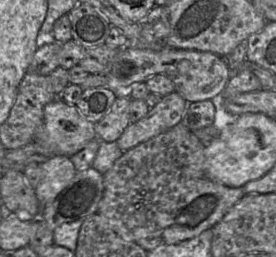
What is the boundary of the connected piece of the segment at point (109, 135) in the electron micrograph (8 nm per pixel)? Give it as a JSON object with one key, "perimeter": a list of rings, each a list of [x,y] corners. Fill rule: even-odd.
{"perimeter":[[[117,97],[109,113],[94,124],[97,138],[103,142],[116,142],[129,125],[130,97]]]}

